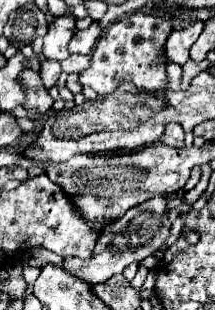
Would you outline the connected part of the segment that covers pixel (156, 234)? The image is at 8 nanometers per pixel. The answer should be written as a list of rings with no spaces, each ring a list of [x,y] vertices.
[[[163,197],[147,199],[145,203],[139,203],[137,207],[131,207],[121,219],[117,219],[113,225],[107,225],[107,229],[101,233],[95,255],[89,259],[77,259],[69,257],[63,261],[63,269],[67,269],[71,275],[77,275],[77,279],[85,279],[85,283],[101,283],[109,279],[111,275],[123,273],[123,269],[133,261],[143,261],[145,257],[153,255],[167,239],[171,223],[167,221],[167,205]]]

